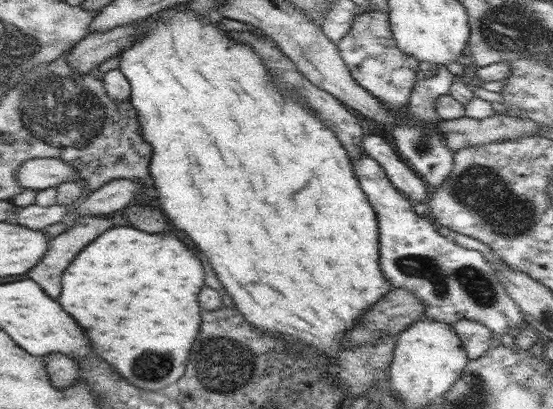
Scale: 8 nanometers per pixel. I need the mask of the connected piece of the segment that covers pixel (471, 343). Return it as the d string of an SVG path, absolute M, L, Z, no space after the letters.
M461 320L453 323L453 332L457 332L458 340L461 342L469 360L482 357L485 351L492 348L493 334L487 326L475 322L475 320Z

